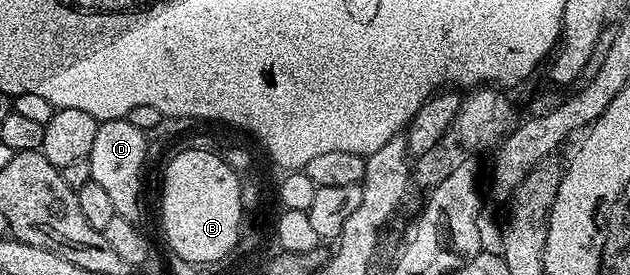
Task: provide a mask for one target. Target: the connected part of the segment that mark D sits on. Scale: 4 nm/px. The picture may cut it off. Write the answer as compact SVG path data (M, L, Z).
M125 120L101 121L92 142L89 160L91 164L90 179L100 182L104 190L112 197L112 206L117 215L125 220L139 221L142 204L142 176L146 168L147 133L136 130L132 122Z

